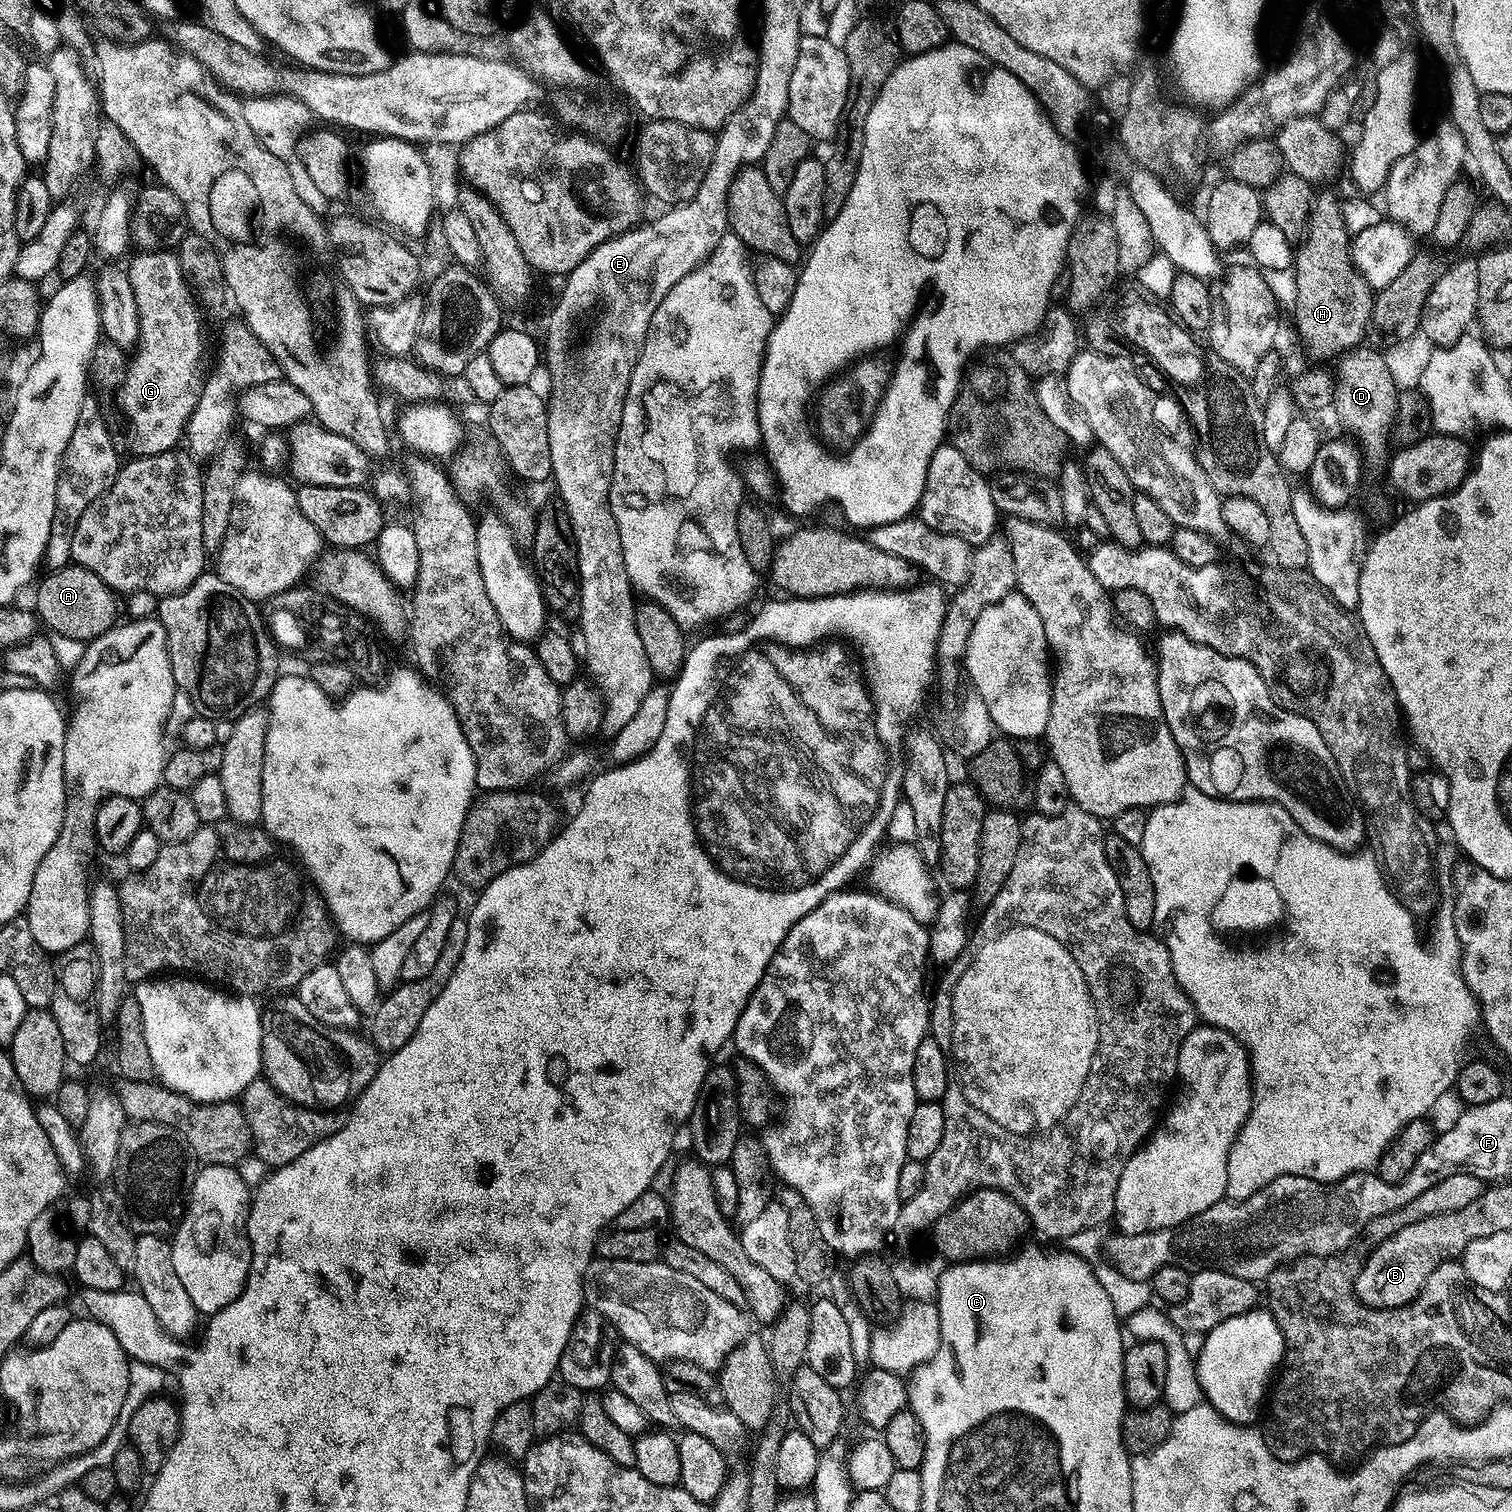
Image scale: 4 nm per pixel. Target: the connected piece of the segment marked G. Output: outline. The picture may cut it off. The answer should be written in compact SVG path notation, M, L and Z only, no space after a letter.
M140 250L137 253L126 271L134 290L134 302L138 304L140 343L134 352L136 357L132 356L127 365L124 383L118 389L120 408L125 421L132 414L166 414L164 420L158 416L140 416L140 430L148 436L144 450L156 450L158 438L164 434L162 450L170 452L185 435L182 418L192 414L199 400L201 385L197 361L200 359L199 321L202 319L202 308L192 301L189 281L175 251Z

